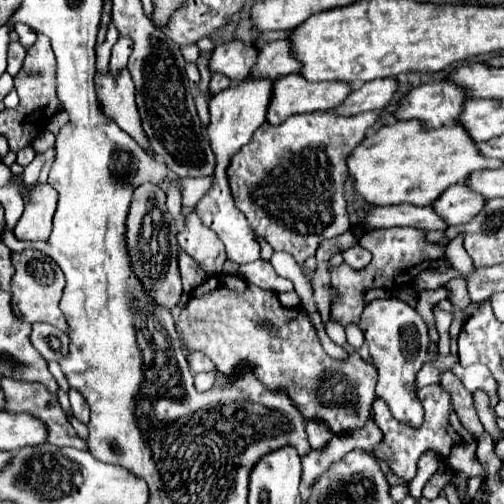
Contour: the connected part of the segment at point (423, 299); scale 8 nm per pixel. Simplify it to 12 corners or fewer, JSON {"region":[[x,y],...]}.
{"region":[[446,287],[436,291],[418,293],[416,311],[434,327],[432,307],[442,299],[448,299],[450,291]]}

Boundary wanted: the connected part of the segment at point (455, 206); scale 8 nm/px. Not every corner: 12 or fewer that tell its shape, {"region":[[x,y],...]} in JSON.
{"region":[[464,183],[448,187],[434,213],[448,227],[466,225],[484,207]]}

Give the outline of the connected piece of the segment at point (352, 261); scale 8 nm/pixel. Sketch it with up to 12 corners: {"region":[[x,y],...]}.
{"region":[[360,245],[344,251],[344,263],[364,269],[372,255]]}

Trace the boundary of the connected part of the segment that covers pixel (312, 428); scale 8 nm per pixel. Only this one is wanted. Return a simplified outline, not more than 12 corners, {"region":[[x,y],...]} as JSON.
{"region":[[322,421],[306,423],[312,449],[324,449],[332,431]]}

